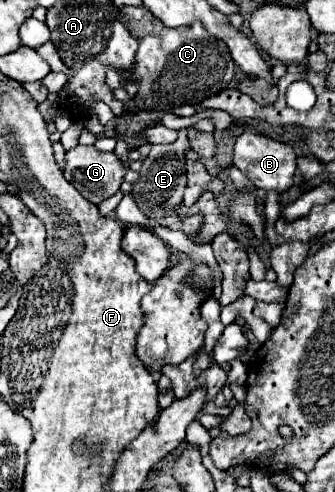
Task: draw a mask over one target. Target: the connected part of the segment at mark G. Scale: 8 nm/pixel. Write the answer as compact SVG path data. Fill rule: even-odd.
M78 145L66 153L66 179L94 205L120 189L126 171L126 165L112 151L98 151L94 145Z

